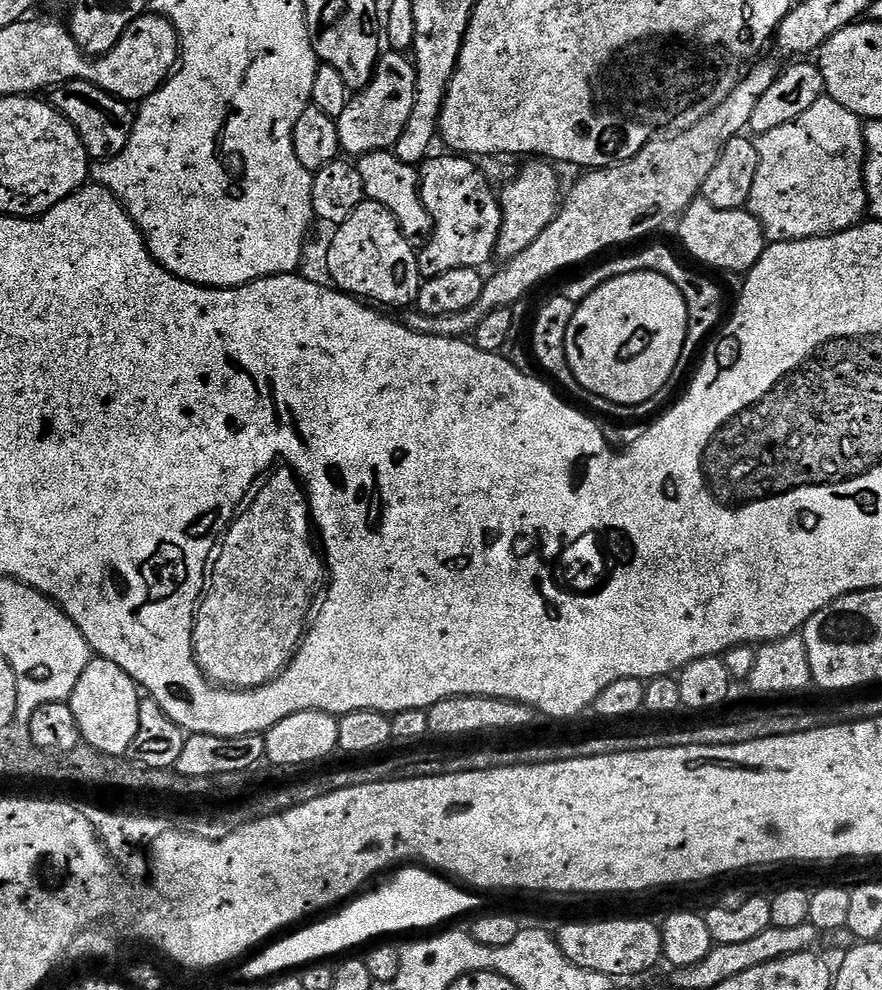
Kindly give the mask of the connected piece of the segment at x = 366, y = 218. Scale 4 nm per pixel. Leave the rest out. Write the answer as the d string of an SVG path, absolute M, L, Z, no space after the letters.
M366 198L333 232L336 233L328 244L328 276L339 291L376 306L415 305L422 283L416 261L418 252L406 242L394 214L386 206Z

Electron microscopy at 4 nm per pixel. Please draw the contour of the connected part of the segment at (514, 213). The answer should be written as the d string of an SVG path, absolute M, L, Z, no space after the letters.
M532 158L520 168L520 173L503 189L499 189L500 209L502 210L502 230L498 234L496 256L501 261L513 260L560 212L562 203L562 188L560 192L560 176L555 172L553 165L544 158Z

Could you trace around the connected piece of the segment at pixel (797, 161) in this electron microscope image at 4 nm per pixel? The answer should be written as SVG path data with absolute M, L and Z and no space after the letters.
M825 94L794 122L755 137L758 175L746 211L758 218L765 241L794 244L806 238L839 236L865 219L864 125L860 117Z

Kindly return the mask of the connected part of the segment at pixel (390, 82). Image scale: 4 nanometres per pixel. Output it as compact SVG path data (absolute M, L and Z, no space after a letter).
M388 50L381 55L372 75L372 81L361 92L349 99L338 121L340 147L349 157L359 158L371 152L395 149L410 110L414 110L416 93L416 65L403 51Z

